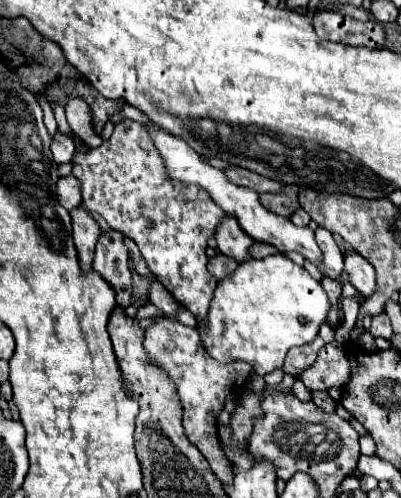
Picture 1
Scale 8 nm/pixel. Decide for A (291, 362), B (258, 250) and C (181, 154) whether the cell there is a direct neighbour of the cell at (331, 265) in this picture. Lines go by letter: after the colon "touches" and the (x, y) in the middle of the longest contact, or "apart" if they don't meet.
A: apart
B: apart
C: touches (319, 248)

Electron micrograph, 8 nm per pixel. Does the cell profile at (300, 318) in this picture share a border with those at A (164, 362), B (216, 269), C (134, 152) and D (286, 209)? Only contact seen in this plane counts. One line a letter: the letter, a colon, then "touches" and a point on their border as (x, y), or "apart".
A: touches (209, 353)
B: touches (230, 274)
C: touches (208, 306)
D: apart

